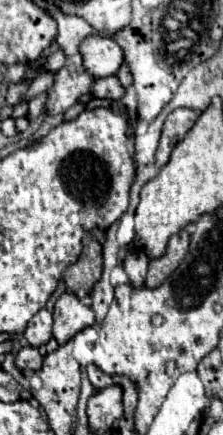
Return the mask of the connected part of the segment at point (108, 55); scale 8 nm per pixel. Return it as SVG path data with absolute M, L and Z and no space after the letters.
M104 34L86 36L80 42L80 54L82 54L82 66L94 78L114 76L118 72L118 66L124 62L122 48Z

